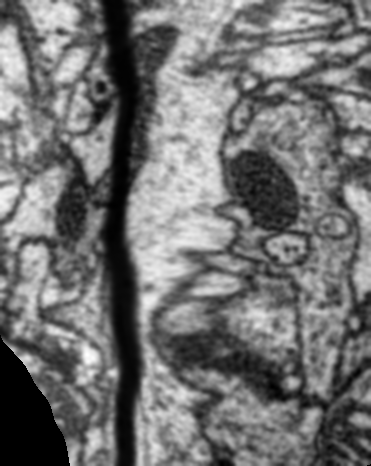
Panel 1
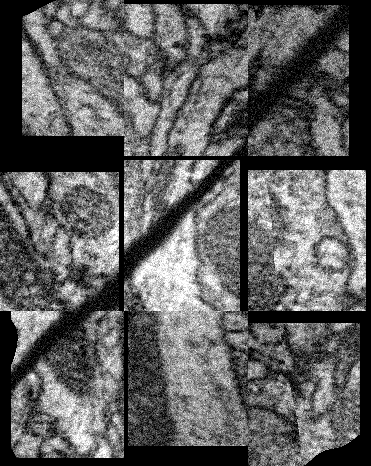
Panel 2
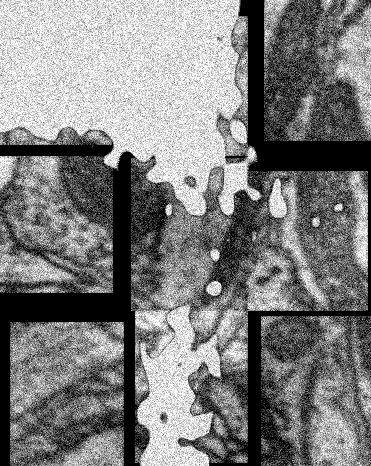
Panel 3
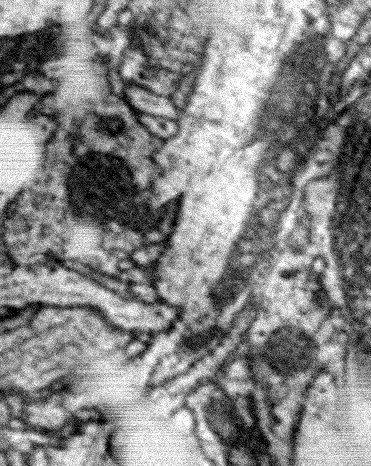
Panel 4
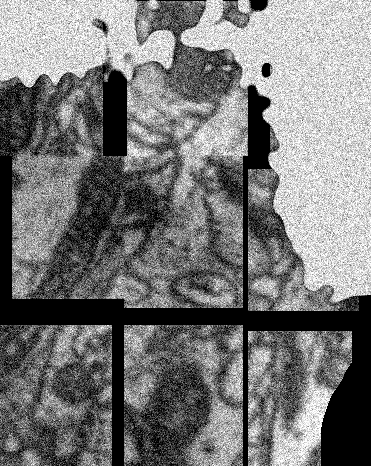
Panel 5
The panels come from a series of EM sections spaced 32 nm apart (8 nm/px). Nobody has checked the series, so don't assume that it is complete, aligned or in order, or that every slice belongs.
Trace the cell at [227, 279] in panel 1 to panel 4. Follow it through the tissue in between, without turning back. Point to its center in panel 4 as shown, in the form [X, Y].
[144, 101]

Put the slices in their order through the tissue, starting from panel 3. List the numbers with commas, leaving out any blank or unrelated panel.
3, 4, 2, 5, 1

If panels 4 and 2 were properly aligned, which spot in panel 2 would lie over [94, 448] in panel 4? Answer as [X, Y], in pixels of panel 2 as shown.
[212, 16]

